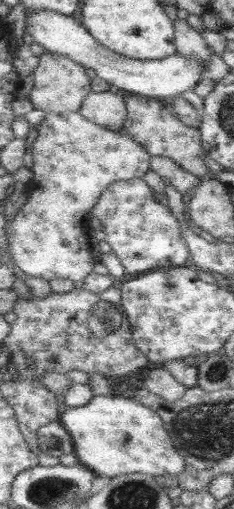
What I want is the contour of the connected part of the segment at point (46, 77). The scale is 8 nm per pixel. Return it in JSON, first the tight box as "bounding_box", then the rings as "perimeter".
{"bounding_box":[29,52,93,113],"perimeter":[[[44,52],[39,56],[39,64],[33,71],[32,91],[29,98],[36,109],[46,113],[79,112],[86,96],[93,91],[93,84],[86,75],[86,68],[70,57],[54,53]]]}

